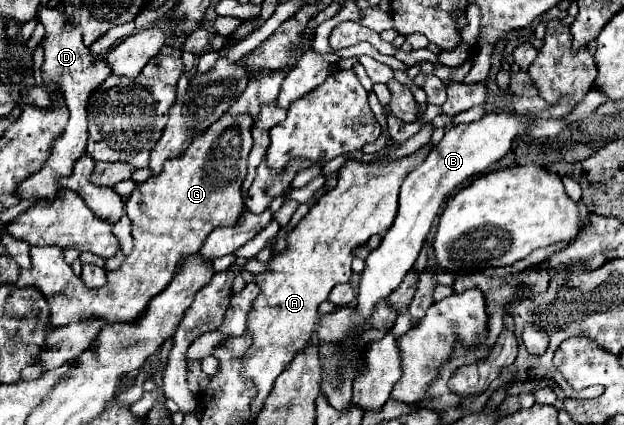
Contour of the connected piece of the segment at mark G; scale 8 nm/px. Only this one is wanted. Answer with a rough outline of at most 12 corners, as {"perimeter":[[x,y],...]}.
{"perimeter":[[223,114],[125,204],[133,252],[103,288],[31,246],[19,288],[51,326],[133,322],[245,210],[249,114]]}

